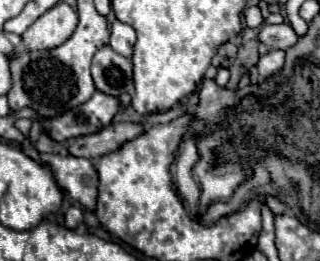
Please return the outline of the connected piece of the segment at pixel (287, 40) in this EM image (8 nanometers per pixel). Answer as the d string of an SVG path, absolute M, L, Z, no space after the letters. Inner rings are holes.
M281 23L281 25L263 25L261 33L259 33L259 41L265 43L269 49L289 49L297 43L297 35L293 31L293 27L289 23Z

